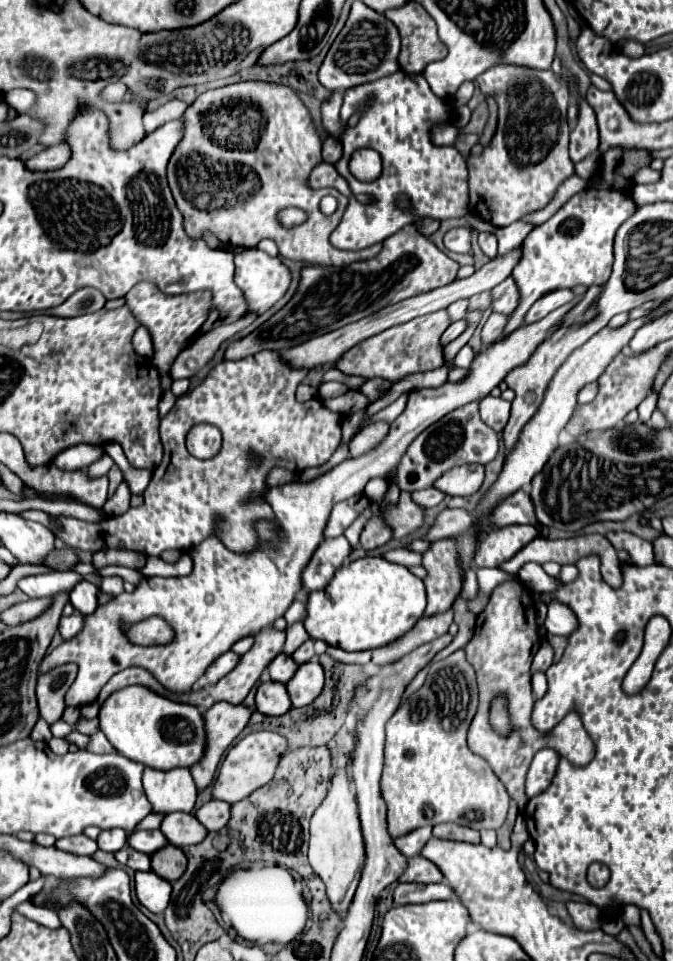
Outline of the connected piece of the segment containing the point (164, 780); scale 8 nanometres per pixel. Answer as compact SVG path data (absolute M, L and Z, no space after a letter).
M145 767L143 789L147 799L153 803L155 813L191 813L195 807L197 787L187 767L175 767L169 771Z

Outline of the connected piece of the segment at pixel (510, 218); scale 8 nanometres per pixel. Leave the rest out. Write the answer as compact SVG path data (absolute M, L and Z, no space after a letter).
M495 65L481 73L475 83L485 95L495 97L499 105L497 131L481 155L469 153L469 191L489 195L487 213L495 225L505 227L525 215L543 209L555 195L555 189L575 173L569 159L567 125L567 87L547 69L529 69L517 65Z

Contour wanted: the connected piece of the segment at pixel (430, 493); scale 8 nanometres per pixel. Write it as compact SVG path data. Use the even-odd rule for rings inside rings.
M429 487L429 489L421 489L421 491L413 491L413 493L411 493L411 499L413 499L419 507L429 509L429 507L439 505L439 503L445 499L445 495L441 495L441 491L433 491L433 487Z

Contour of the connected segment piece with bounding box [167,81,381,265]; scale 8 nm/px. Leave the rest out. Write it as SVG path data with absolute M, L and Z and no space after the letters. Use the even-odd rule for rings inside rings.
M243 81L243 83L219 87L219 89L213 89L213 91L207 91L207 93L203 93L203 95L199 95L199 99L197 99L193 105L187 107L183 119L185 119L185 135L183 135L181 143L177 145L173 157L169 159L167 179L169 179L169 187L171 187L171 191L173 191L173 197L175 197L175 201L177 201L177 207L179 207L179 211L181 211L183 219L185 219L185 231L187 231L187 235L189 235L191 239L203 239L205 233L211 233L211 235L215 235L215 237L217 237L221 243L225 243L225 245L231 245L231 247L247 247L247 249L257 247L257 243L259 243L261 239L273 239L273 241L279 245L279 253L281 253L283 257L295 259L295 261L303 261L303 263L313 263L313 265L349 265L349 263L353 263L353 261L371 259L371 257L375 257L375 255L381 251L381 245L373 245L373 247L363 249L363 251L339 251L339 249L335 249L335 247L329 243L329 235L331 235L331 231L339 225L341 213L345 211L349 199L347 199L345 195L341 195L337 189L319 189L319 191L315 191L315 189L307 187L305 179L307 179L309 173L313 171L313 165L317 165L317 163L323 161L323 159L321 159L321 145L323 145L323 141L321 141L321 137L319 137L319 133L317 133L317 129L315 129L315 125L313 125L313 119L311 119L311 115L309 115L309 109L303 105L303 101L297 97L295 91L289 91L289 87L277 87L277 83ZM325 195L333 195L333 197L337 197L337 201L339 201L337 211L335 211L333 215L329 215L329 217L319 211L319 201L321 201L321 197L325 197ZM283 207L299 207L299 209L303 209L303 211L309 215L309 219L307 219L303 225L285 229L285 227L281 227L279 221L277 221L277 213L279 213Z

